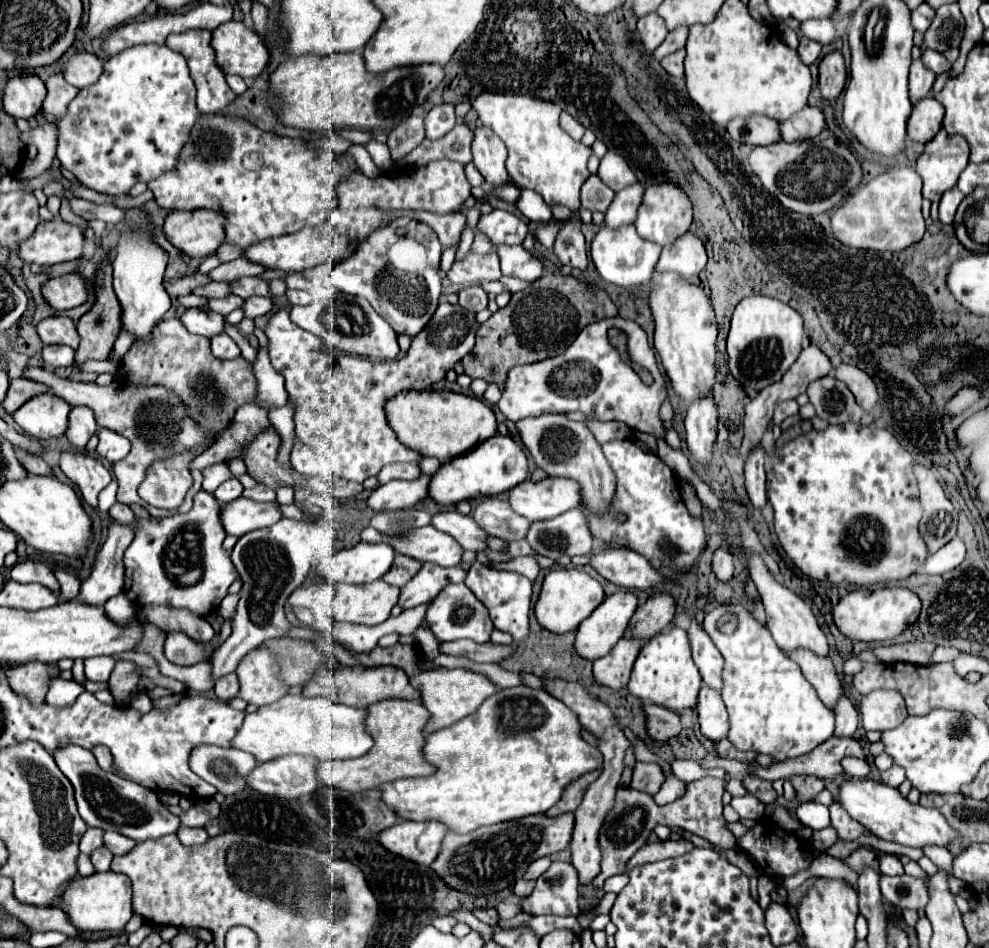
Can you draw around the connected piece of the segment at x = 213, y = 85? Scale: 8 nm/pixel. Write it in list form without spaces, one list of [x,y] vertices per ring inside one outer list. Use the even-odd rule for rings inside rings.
[[[186,31],[186,33],[180,33],[180,35],[170,35],[166,39],[166,45],[172,51],[178,51],[180,55],[184,55],[188,69],[190,69],[190,75],[192,75],[196,89],[198,89],[198,99],[196,99],[198,109],[206,115],[226,109],[236,99],[236,93],[228,87],[222,69],[218,69],[218,65],[216,65],[216,53],[210,45],[210,37],[212,37],[210,31]]]

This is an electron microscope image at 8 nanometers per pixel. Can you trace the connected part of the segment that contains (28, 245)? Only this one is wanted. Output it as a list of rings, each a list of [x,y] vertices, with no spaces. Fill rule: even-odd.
[[[64,219],[42,221],[34,235],[20,243],[20,259],[36,265],[76,261],[84,249],[84,231]]]

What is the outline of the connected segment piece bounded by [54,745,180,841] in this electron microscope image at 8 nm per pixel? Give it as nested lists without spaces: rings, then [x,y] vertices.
[[[66,745],[54,753],[54,759],[56,759],[56,765],[60,767],[60,771],[74,785],[78,813],[86,821],[88,827],[98,827],[102,831],[116,831],[134,841],[158,839],[162,835],[178,831],[180,819],[176,815],[172,815],[160,803],[160,799],[154,791],[102,771],[98,767],[92,751],[76,747],[76,745]]]

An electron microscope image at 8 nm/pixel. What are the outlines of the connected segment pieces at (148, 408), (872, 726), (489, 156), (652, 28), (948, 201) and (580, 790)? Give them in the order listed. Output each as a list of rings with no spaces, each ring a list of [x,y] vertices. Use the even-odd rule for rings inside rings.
[[[26,367],[22,377],[48,385],[54,395],[62,397],[72,407],[90,407],[94,411],[98,427],[118,431],[120,435],[124,435],[132,443],[128,457],[114,465],[114,473],[118,479],[118,501],[120,503],[126,503],[126,505],[140,503],[144,509],[148,509],[148,513],[152,517],[186,513],[192,507],[192,499],[200,491],[200,485],[202,485],[202,471],[196,471],[196,469],[192,469],[194,485],[192,485],[190,493],[186,495],[184,503],[180,505],[180,509],[176,509],[176,511],[150,507],[148,503],[142,503],[142,499],[138,495],[138,487],[144,481],[146,471],[154,461],[178,457],[184,451],[192,451],[192,449],[208,449],[216,441],[216,435],[210,435],[206,429],[202,429],[198,423],[194,423],[194,419],[190,419],[190,415],[186,415],[186,407],[180,403],[180,399],[172,391],[168,391],[162,385],[140,387],[140,385],[130,385],[130,383],[120,385],[114,381],[114,383],[102,387],[98,383],[80,383],[80,381],[62,379],[54,371],[44,369],[44,367]]]
[[[872,691],[862,697],[858,709],[866,731],[894,729],[908,717],[904,699],[898,691]]]
[[[476,125],[474,129],[472,155],[476,169],[492,189],[510,185],[510,175],[506,171],[506,147],[498,135],[488,131],[484,125]]]
[[[648,13],[642,19],[638,19],[638,35],[640,35],[642,47],[652,53],[664,41],[664,37],[668,35],[668,29],[656,13]]]
[[[956,187],[950,189],[950,191],[946,191],[942,195],[940,209],[938,209],[938,217],[940,217],[942,223],[952,223],[954,221],[954,213],[956,213],[956,209],[958,209],[958,205],[960,205],[962,199],[964,197],[962,197],[962,193]]]
[[[596,769],[596,771],[592,771],[592,773],[586,773],[586,775],[578,777],[576,781],[572,781],[572,783],[566,787],[562,799],[548,811],[548,815],[554,817],[554,815],[566,813],[566,811],[576,811],[578,805],[582,803],[582,797],[584,797],[584,793],[586,793],[586,787],[588,787],[594,779],[598,779],[600,773],[602,773],[602,771]]]

